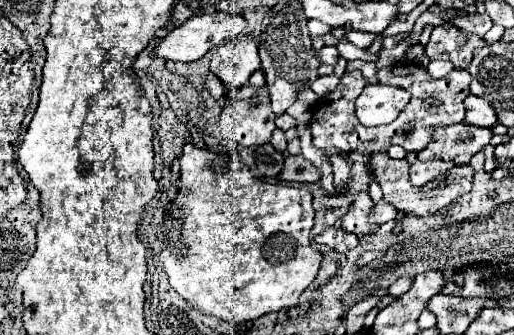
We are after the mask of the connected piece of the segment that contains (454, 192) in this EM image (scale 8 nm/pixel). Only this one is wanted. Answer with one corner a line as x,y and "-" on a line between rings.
378,152
378,154
370,154
370,162
366,164
368,172
372,174
372,178
380,184
384,196
382,200
392,204
396,210
404,212
404,214
416,214
416,216
428,216
428,214
434,214
436,210
448,206
450,202
454,202
458,196
470,192
472,188
472,166
454,166
452,170
440,174
434,182
430,182
430,186
414,186
410,182
410,176
408,176
408,160
402,158
402,160
392,160
386,152

